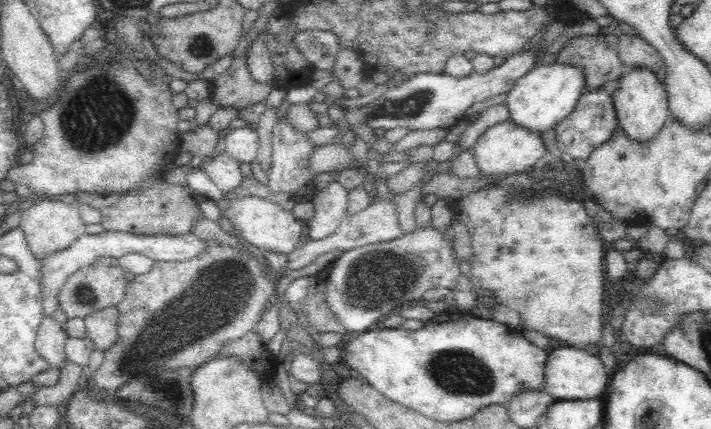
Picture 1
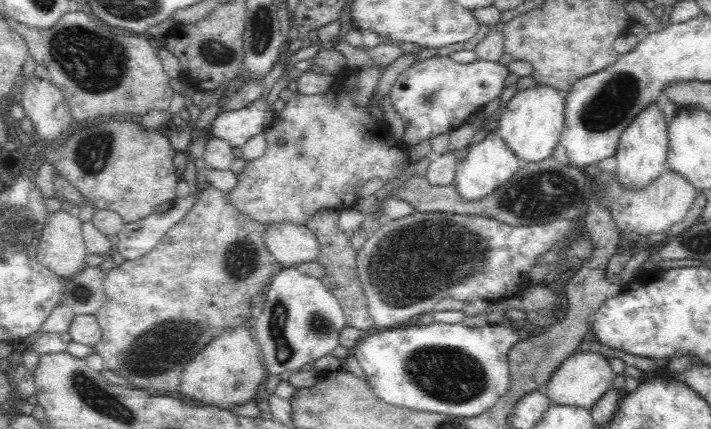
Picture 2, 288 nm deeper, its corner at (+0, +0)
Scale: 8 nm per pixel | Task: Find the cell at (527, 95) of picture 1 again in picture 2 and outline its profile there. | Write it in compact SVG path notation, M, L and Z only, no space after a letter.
M534 86L516 92L516 96L504 108L496 130L504 146L508 146L522 164L540 164L542 160L552 158L566 124L566 96L566 92L558 92L550 86Z

